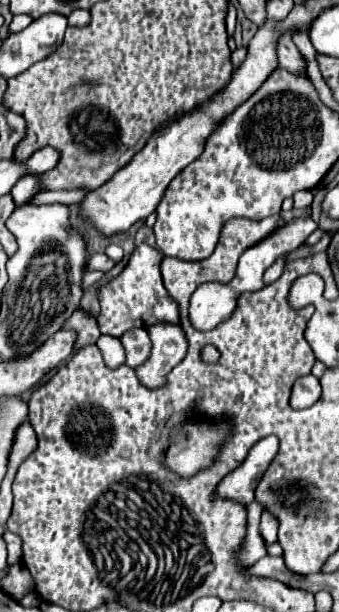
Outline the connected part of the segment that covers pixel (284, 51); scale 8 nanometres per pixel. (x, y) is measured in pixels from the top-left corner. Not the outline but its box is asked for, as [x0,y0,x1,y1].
[277,33,305,73]

